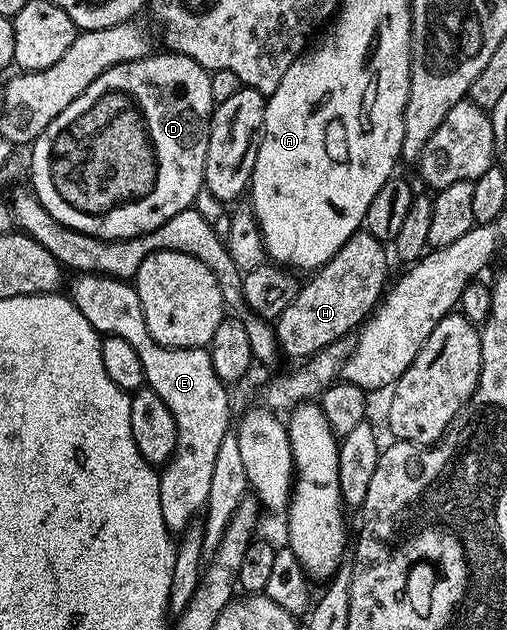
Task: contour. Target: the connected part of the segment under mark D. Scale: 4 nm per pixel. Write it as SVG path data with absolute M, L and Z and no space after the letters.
M163 51L163 56L151 54L142 60L133 60L112 66L76 98L76 102L71 102L67 108L60 110L52 122L38 135L34 141L30 152L30 180L32 191L37 196L38 201L60 222L65 228L71 230L82 230L84 234L100 236L102 240L127 240L133 236L139 236L145 232L151 232L161 228L163 222L172 218L172 214L180 214L180 210L191 207L196 198L196 194L204 187L202 175L204 174L204 162L208 154L208 134L210 133L210 117L214 115L215 103L212 98L212 82L210 72L201 68L197 62L187 56L182 56L179 52Z

